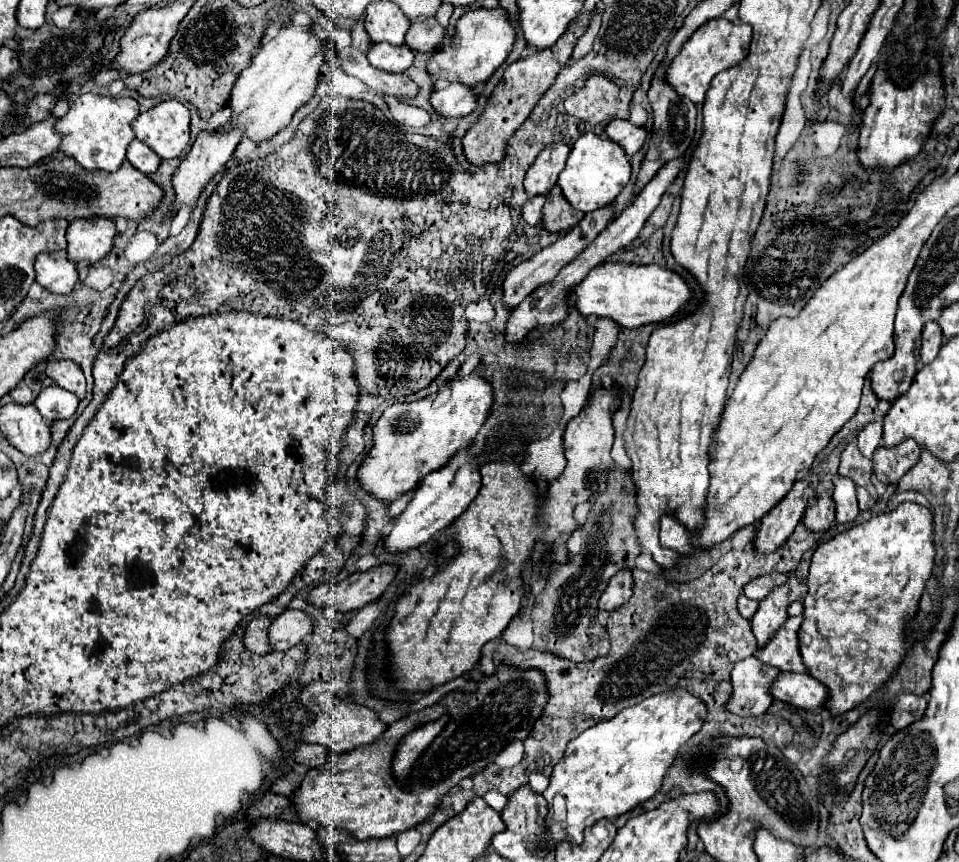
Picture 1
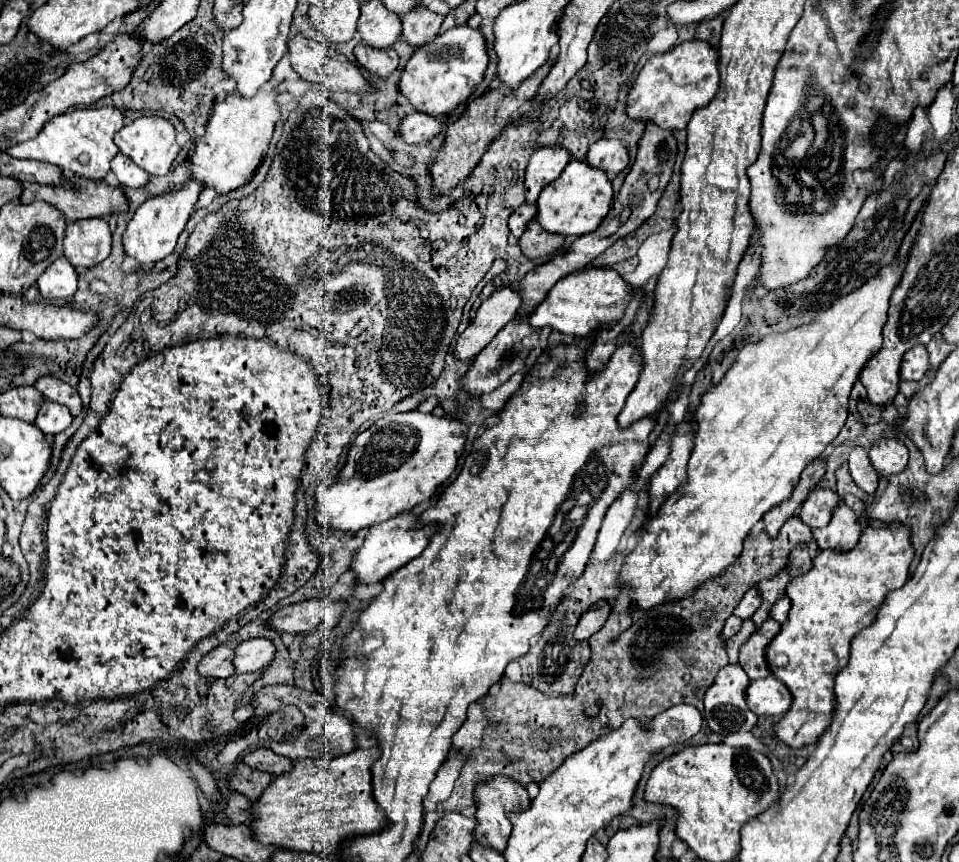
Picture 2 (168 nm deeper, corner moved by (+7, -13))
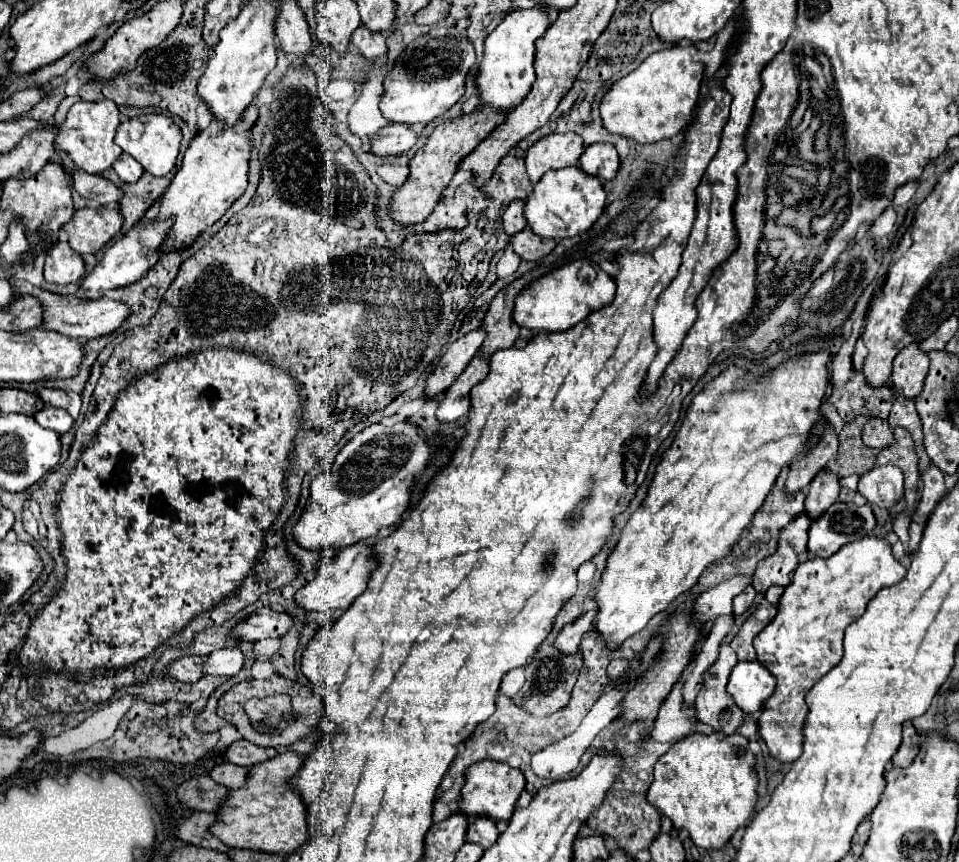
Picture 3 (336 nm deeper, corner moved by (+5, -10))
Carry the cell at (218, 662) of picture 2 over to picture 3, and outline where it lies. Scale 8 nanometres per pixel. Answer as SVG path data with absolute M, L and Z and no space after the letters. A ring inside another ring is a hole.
M184 656L170 666L170 676L180 682L198 682L204 676L204 662L206 656Z

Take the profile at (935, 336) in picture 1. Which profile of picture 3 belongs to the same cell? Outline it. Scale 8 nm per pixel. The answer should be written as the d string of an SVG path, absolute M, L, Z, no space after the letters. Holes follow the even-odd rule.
M918 344L906 346L894 358L894 374L892 374L894 386L902 388L904 396L916 398L928 374L928 364L930 364L930 358L918 348Z

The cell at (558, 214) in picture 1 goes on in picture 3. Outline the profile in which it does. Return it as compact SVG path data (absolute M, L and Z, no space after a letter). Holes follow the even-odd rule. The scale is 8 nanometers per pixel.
M524 228L510 238L510 246L522 260L538 262L556 248L556 242L552 238L538 238L530 228Z

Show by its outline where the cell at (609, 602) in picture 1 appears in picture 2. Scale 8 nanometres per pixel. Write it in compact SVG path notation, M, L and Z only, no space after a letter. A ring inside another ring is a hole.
M598 601L586 613L582 613L582 617L574 629L576 641L586 641L588 637L592 637L606 623L608 613L610 613L610 605L606 601Z

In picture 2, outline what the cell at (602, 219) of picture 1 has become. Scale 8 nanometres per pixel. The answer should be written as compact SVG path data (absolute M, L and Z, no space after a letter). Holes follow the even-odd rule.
M502 287L490 299L486 299L476 311L474 321L466 327L464 333L458 335L454 345L454 357L460 361L468 361L484 349L488 341L514 319L516 309L520 307L520 295L516 289Z

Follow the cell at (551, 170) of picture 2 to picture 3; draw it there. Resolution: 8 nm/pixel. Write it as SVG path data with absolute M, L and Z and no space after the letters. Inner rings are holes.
M574 132L550 134L538 140L526 152L526 172L530 182L538 184L548 170L576 166L582 152L584 152L582 138Z

